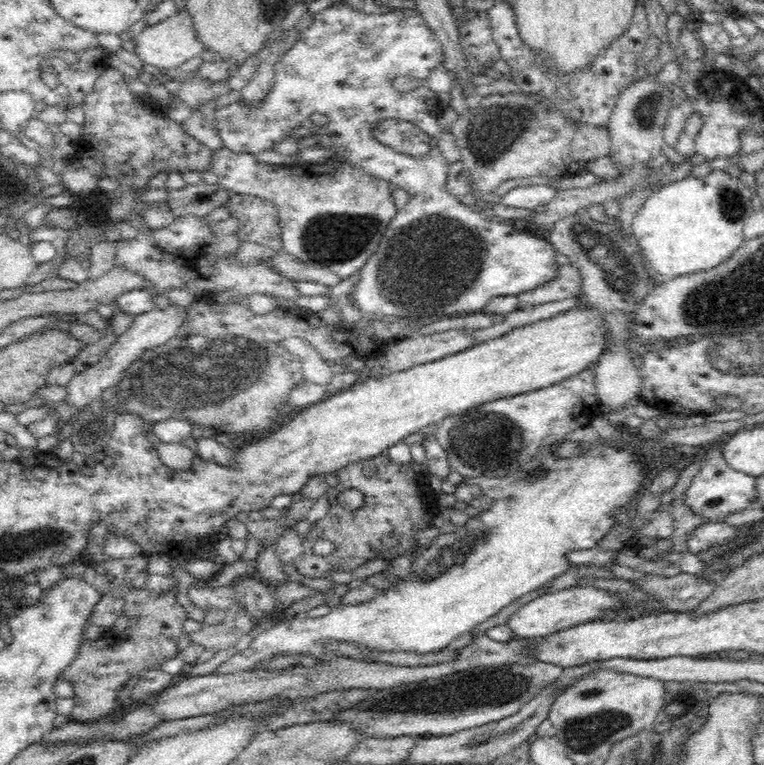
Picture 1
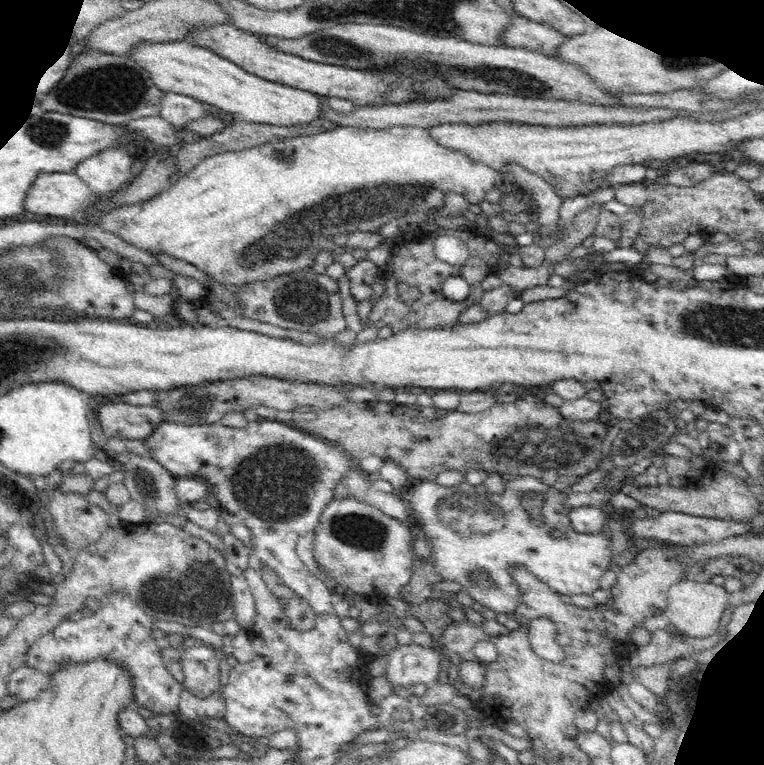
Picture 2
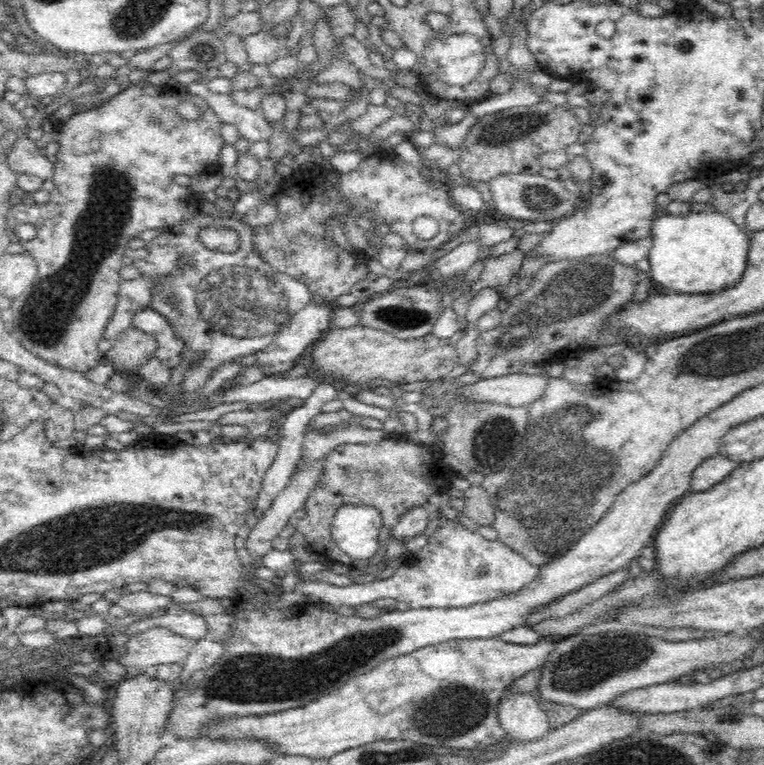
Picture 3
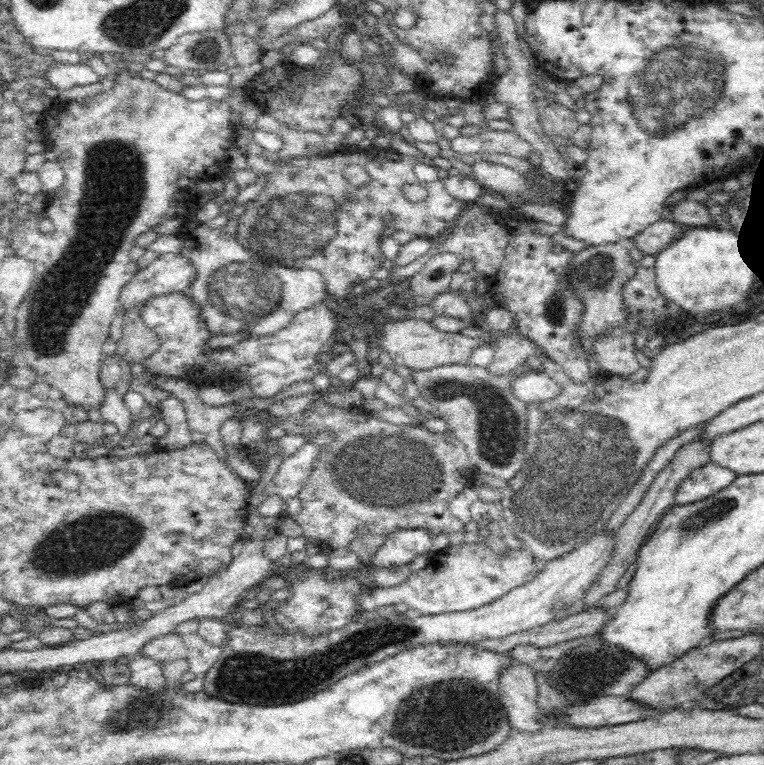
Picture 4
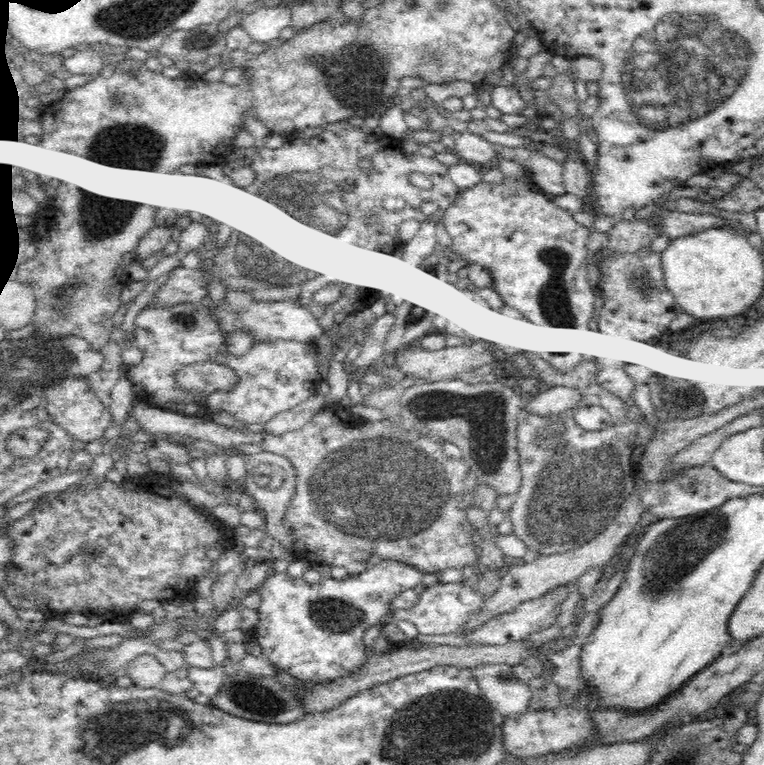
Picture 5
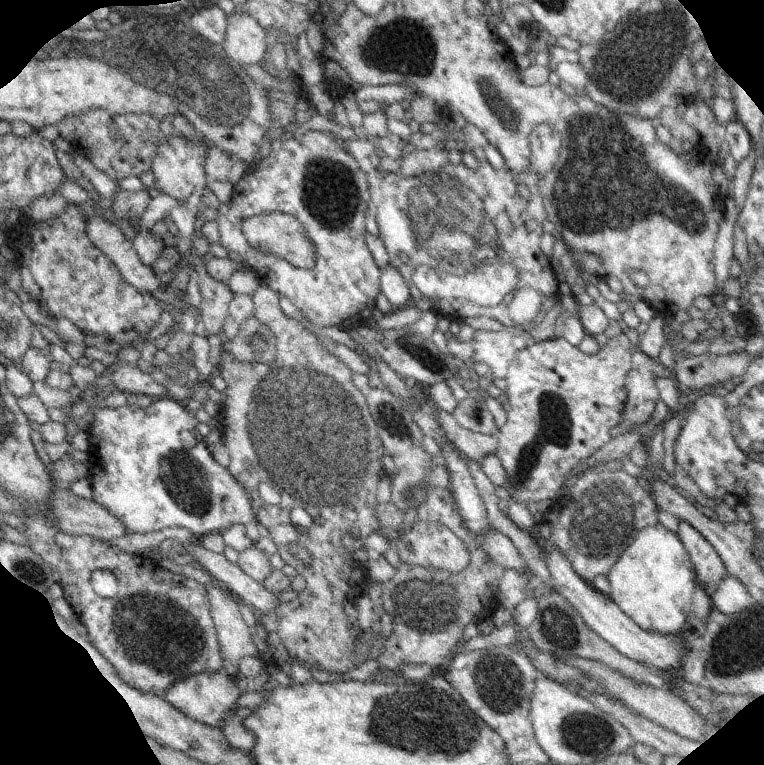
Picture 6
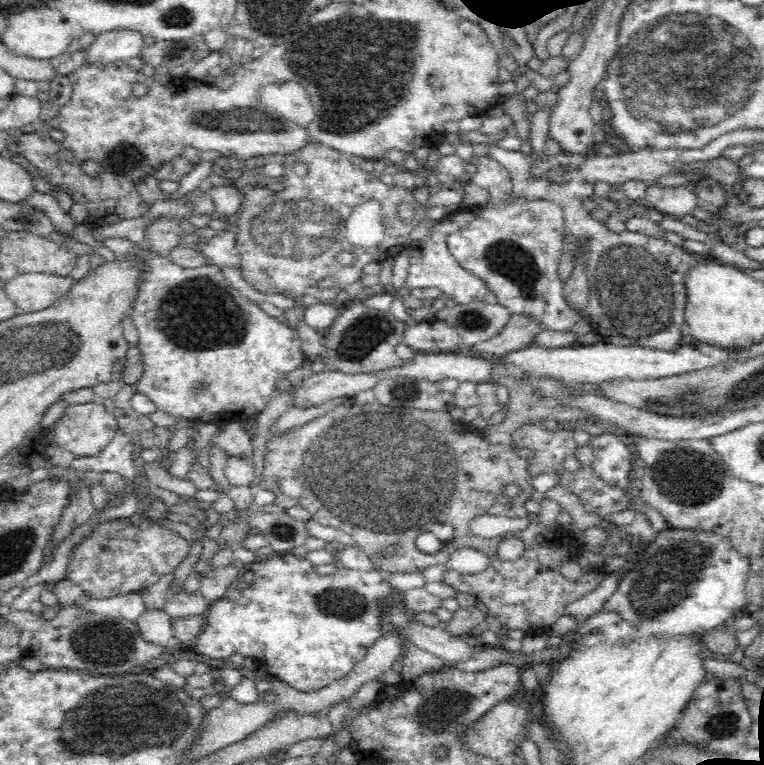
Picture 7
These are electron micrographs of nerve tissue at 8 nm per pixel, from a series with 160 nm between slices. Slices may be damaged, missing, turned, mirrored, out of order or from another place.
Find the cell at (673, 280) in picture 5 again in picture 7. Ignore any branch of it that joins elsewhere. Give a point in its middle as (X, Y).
(725, 307)

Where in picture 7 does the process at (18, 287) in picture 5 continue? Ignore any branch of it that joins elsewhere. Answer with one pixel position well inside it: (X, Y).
(35, 292)

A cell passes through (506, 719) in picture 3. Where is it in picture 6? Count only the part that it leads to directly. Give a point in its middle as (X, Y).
(234, 634)

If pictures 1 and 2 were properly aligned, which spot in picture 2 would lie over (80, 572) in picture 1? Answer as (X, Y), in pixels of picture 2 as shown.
(710, 291)

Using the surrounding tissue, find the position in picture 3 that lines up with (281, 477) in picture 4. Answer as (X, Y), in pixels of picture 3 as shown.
(272, 479)

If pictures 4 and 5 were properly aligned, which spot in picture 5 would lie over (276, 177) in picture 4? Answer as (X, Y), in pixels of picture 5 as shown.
(281, 161)

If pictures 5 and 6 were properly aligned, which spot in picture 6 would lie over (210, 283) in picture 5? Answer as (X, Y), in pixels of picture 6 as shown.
(377, 180)

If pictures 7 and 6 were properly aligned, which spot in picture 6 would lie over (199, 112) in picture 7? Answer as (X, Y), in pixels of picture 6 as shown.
(488, 77)

